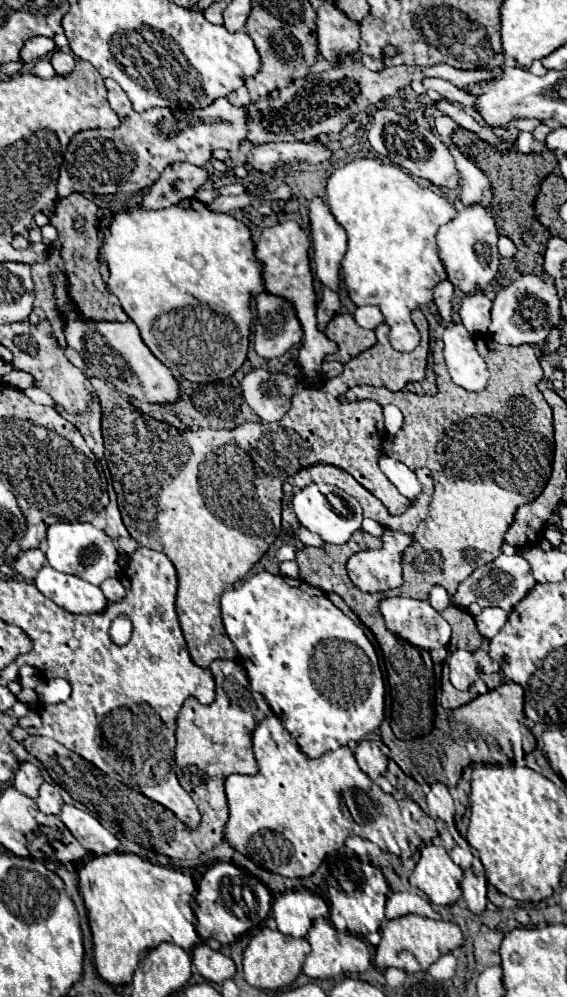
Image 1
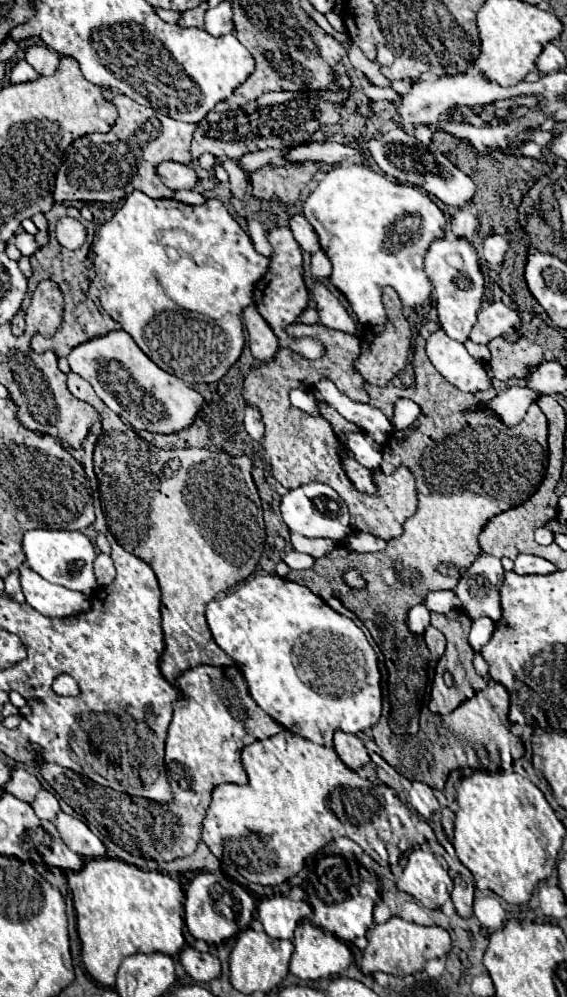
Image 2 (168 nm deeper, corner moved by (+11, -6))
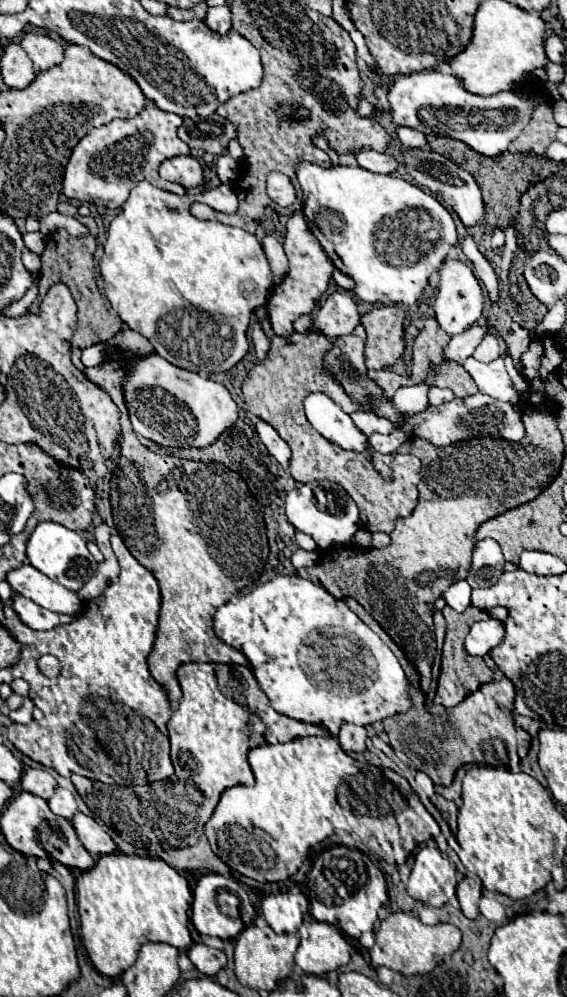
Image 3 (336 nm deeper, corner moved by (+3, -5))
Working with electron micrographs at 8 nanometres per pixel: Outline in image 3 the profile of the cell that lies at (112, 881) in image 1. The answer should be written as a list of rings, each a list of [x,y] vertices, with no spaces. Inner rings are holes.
[[[121,852],[101,856],[99,862],[79,874],[76,880],[76,897],[81,916],[81,938],[93,966],[109,978],[123,974],[137,958],[137,952],[147,942],[165,942],[179,950],[187,950],[193,944],[189,934],[189,909],[193,902],[192,891],[188,881],[175,868],[163,860],[127,856]]]

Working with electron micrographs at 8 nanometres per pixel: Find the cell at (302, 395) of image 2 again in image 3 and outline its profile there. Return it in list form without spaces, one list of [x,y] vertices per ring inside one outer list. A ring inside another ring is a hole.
[[[313,392],[305,398],[303,404],[311,426],[329,442],[353,452],[365,452],[369,448],[367,436],[353,424],[351,416],[345,414],[341,406],[337,406],[329,396]]]

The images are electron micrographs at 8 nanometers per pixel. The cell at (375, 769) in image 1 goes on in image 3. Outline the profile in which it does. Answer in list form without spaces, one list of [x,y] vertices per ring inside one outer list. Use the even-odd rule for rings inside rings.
[[[343,724],[337,740],[345,752],[365,752],[367,748],[367,732],[363,726]]]

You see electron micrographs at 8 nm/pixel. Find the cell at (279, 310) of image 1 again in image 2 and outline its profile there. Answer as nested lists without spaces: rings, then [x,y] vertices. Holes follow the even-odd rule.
[[[255,305],[245,307],[243,321],[245,321],[247,333],[249,333],[249,347],[251,347],[253,357],[259,359],[259,361],[271,361],[273,355],[279,349],[279,343],[277,343],[277,337],[273,335],[273,331],[271,331],[271,327],[259,315]]]

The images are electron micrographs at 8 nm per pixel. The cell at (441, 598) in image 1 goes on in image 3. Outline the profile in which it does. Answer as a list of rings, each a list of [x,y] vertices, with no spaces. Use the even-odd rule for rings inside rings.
[[[465,580],[451,584],[443,594],[447,606],[451,606],[455,612],[463,612],[471,604],[471,588]]]

